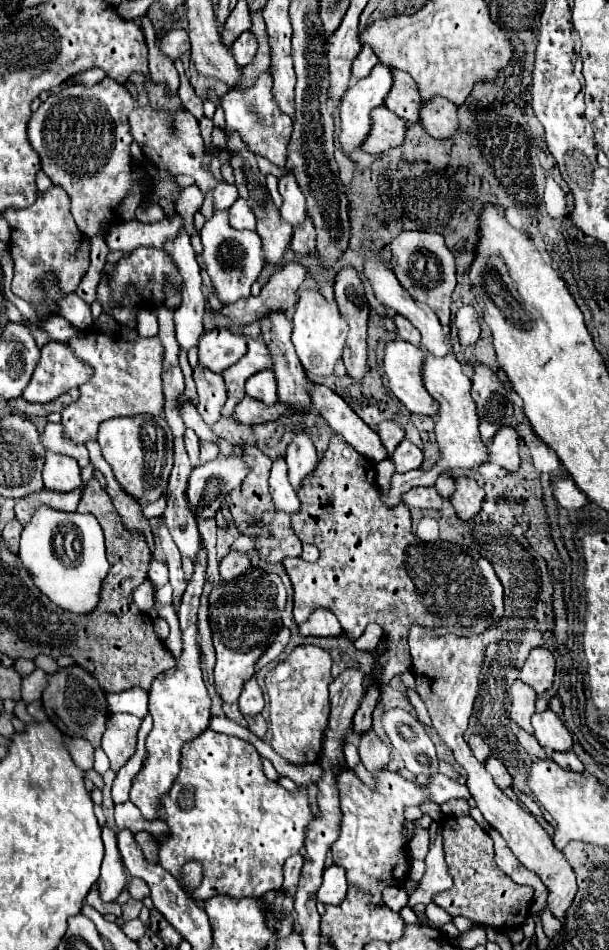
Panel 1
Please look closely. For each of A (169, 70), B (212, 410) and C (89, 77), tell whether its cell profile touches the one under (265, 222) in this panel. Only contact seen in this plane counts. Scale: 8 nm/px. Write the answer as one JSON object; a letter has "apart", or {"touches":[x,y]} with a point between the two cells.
{"A":"apart","B":"apart","C":"apart"}

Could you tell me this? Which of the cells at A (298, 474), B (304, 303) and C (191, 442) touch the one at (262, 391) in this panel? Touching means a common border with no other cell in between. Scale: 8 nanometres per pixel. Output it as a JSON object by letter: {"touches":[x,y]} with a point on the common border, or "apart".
{"A":"apart","B":"apart","C":"apart"}

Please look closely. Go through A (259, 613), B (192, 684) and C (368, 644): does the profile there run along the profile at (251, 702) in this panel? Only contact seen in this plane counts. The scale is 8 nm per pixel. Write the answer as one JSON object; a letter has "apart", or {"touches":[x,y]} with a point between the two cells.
{"A":{"touches":[242,686]},"B":"apart","C":"apart"}

